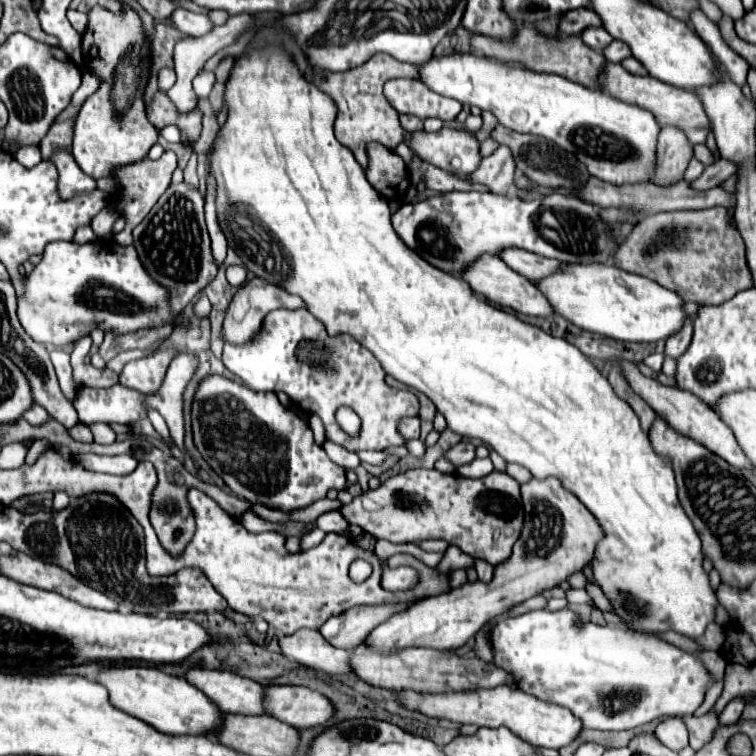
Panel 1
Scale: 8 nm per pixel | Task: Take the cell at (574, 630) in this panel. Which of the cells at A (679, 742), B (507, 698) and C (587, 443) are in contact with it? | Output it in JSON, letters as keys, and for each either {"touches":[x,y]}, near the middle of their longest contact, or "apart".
{"A":{"touches":[671,716]},"B":{"touches":[553,703]},"C":{"touches":[638,631]}}

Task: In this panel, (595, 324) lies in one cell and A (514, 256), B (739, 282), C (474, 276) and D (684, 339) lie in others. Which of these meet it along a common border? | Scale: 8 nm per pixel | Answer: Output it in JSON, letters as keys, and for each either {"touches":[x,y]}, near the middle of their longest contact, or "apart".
{"A":{"touches":[549,276]},"B":{"touches":[650,280]},"C":{"touches":[545,296]},"D":{"touches":[678,331]}}

